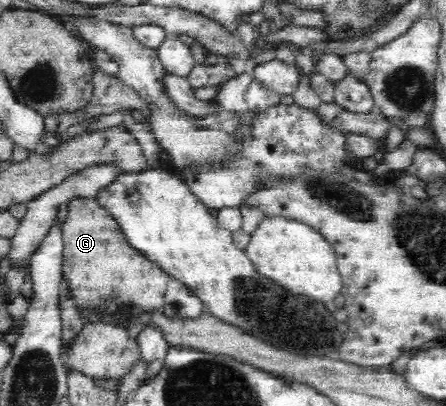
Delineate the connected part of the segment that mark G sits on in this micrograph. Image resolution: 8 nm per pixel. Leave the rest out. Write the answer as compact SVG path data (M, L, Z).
M72 194L61 231L64 241L63 273L80 309L98 308L102 298L118 294L118 288L124 294L138 292L136 306L144 308L144 311L163 308L169 274L128 242L118 218L98 198Z

